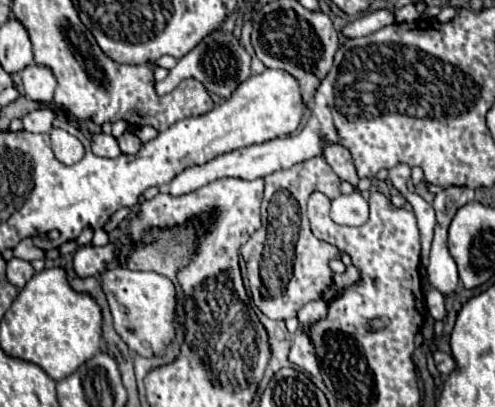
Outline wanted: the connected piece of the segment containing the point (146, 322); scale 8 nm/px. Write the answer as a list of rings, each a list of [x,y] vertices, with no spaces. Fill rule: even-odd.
[[[118,265],[102,273],[102,291],[114,317],[114,329],[122,337],[122,341],[142,357],[162,355],[166,345],[174,337],[176,291],[170,279],[158,273],[132,271],[126,265]]]

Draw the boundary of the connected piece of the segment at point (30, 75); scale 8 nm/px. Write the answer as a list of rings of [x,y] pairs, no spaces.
[[[28,65],[24,71],[20,71],[20,77],[22,77],[24,93],[28,99],[38,103],[52,103],[56,79],[48,67]]]

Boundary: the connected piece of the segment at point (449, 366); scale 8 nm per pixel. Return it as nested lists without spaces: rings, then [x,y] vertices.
[[[436,351],[434,353],[434,363],[436,363],[436,369],[442,373],[442,375],[448,375],[452,373],[452,369],[456,367],[456,361],[450,353],[444,353],[444,351]]]

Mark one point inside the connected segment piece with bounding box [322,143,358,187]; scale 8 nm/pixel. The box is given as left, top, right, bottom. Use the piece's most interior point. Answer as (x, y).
(338, 158)

